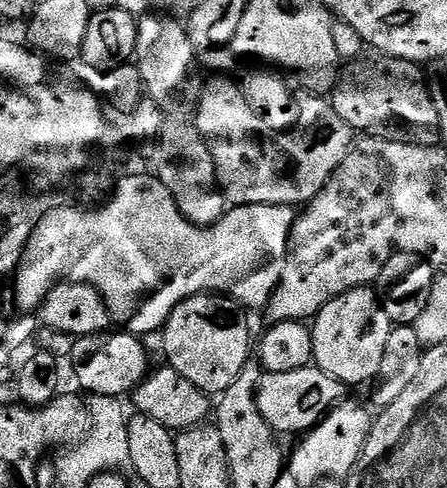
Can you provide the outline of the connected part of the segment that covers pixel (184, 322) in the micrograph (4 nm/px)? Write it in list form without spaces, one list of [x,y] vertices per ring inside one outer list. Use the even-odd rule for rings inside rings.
[[[200,293],[189,297],[175,311],[171,311],[169,321],[164,327],[166,349],[164,360],[167,359],[168,368],[179,371],[183,379],[195,383],[195,387],[210,395],[220,395],[239,379],[239,371],[251,360],[251,341],[249,345],[249,321],[246,310],[230,297],[223,297],[220,293]]]

